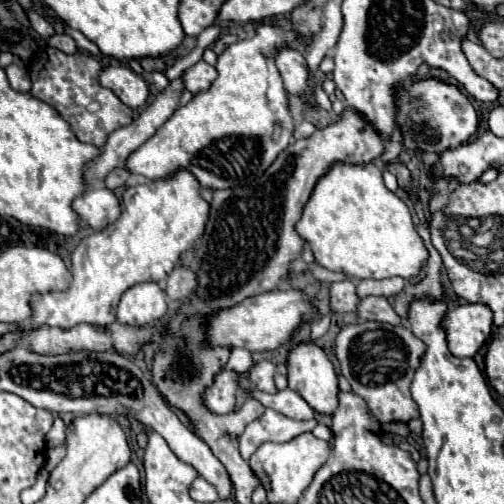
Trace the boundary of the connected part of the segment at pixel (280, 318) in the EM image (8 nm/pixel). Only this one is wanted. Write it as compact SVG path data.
M275 289L271 293L247 297L243 303L233 305L231 309L219 309L219 313L207 321L207 337L211 337L211 345L227 345L227 349L241 347L251 353L273 351L291 339L291 335L303 323L303 315L305 321L311 321L317 317L317 311L301 291Z

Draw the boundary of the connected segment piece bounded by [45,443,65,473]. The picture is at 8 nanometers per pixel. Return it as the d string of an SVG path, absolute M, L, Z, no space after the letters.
M63 443L63 445L59 445L59 447L55 447L55 449L51 449L51 451L47 453L45 469L51 473L51 469L55 469L55 465L57 465L63 457L65 457L65 443Z

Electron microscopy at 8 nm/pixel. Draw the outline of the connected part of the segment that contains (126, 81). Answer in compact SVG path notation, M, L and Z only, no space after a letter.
M105 67L99 75L99 83L111 89L131 109L137 109L137 105L145 105L149 97L145 79L129 67Z

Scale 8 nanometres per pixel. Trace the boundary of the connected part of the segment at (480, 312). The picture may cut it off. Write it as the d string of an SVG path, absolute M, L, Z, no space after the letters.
M459 305L447 311L443 327L447 329L451 353L455 357L473 357L491 335L491 309L487 305Z

